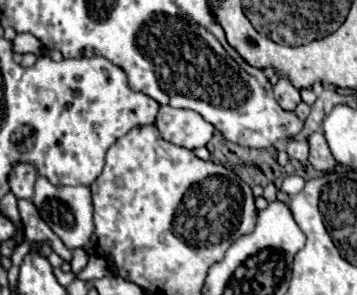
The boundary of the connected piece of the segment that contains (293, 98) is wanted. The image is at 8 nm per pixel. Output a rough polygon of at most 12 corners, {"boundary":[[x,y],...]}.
{"boundary":[[286,78],[274,86],[274,98],[284,110],[302,102],[300,92]]}

